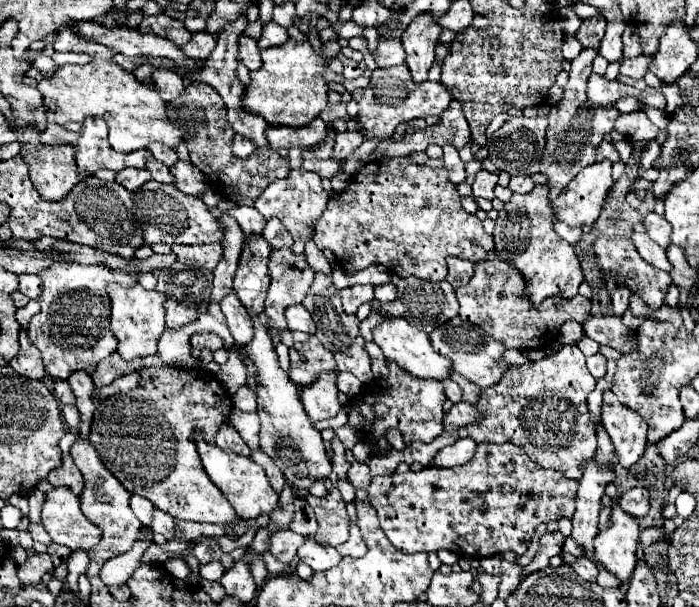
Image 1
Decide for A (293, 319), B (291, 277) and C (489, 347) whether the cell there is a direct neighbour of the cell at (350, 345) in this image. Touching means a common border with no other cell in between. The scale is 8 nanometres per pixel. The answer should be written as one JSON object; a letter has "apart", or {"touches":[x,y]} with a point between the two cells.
{"A":{"touches":[310,315]},"B":{"touches":[309,287]},"C":"apart"}

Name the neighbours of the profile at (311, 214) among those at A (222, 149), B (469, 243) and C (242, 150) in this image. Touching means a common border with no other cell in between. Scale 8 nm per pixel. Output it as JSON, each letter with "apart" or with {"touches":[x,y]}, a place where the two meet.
{"A":{"touches":[269,184]},"B":{"touches":[319,216]},"C":"apart"}

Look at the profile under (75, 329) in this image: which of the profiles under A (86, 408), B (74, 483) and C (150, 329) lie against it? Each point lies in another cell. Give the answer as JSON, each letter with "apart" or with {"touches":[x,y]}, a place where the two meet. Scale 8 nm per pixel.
{"A":{"touches":[77,371]},"B":"apart","C":{"touches":[110,308]}}

